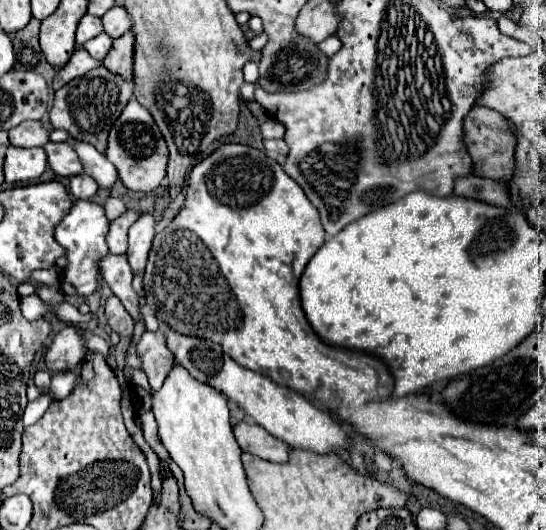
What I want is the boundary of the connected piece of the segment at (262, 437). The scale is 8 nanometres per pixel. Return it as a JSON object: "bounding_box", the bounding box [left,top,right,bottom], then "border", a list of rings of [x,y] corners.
{"bounding_box":[234,421,290,463],"border":[[[254,421],[236,423],[234,437],[236,437],[240,449],[246,453],[252,453],[256,457],[276,461],[276,463],[288,459],[288,453],[290,453],[288,443],[280,443],[280,439],[276,439],[274,435],[264,431],[264,427],[260,427]]]}

